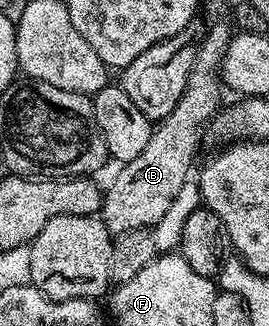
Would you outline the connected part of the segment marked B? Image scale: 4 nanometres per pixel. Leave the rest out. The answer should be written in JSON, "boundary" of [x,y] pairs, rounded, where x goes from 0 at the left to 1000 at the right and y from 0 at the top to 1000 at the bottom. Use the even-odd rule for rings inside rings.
{"boundary":[[[799,61],[784,77],[777,71],[766,77],[755,120],[740,126],[725,153],[725,187],[717,190],[717,215],[703,227],[703,252],[688,264],[658,325],[643,325],[636,347],[572,383],[554,448],[539,448],[539,460],[524,460],[524,472],[509,472],[509,485],[454,506],[439,518],[446,528],[416,546],[413,567],[394,567],[375,669],[420,718],[513,699],[558,702],[584,681],[599,681],[606,660],[628,647],[643,607],[658,607],[673,571],[699,561],[706,540],[695,537],[710,528],[710,500],[725,491],[725,472],[740,460],[740,426],[755,417],[755,380],[781,383],[822,331],[822,316],[814,319],[822,199],[862,107],[866,86],[855,86],[829,61]]]}

